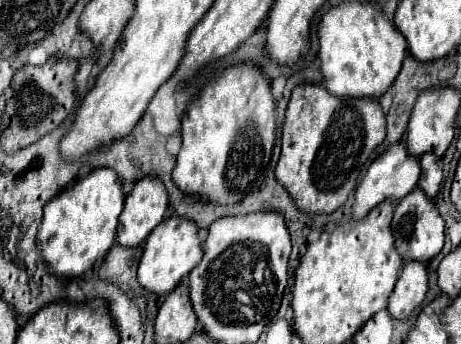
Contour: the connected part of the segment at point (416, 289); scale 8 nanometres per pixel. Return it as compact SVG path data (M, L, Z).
M420 261L404 263L402 275L396 281L394 291L388 297L388 313L392 319L404 321L424 301L428 289L428 271Z

